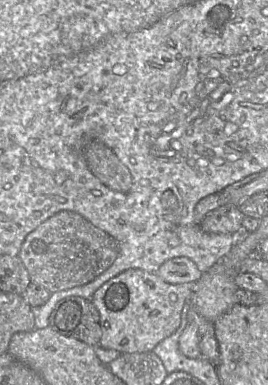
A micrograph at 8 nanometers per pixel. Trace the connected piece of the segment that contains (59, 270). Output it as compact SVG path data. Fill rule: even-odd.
M61 211L43 222L25 239L19 253L32 283L56 293L86 285L109 269L120 252L115 238L82 215Z

